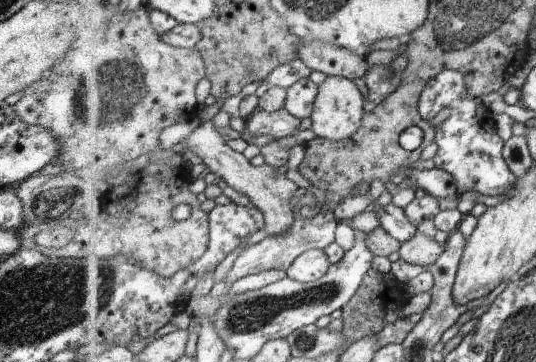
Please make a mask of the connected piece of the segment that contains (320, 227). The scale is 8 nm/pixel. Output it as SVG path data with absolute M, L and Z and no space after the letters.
M321 211L318 215L311 219L301 220L297 217L295 226L281 236L268 236L261 242L256 242L249 246L245 246L244 250L235 258L233 265L222 278L225 284L233 284L240 278L247 275L256 274L261 271L284 270L285 272L291 267L291 264L297 260L303 252L312 250L313 248L328 248L335 240L335 228L339 226L339 221L335 218L333 212Z

